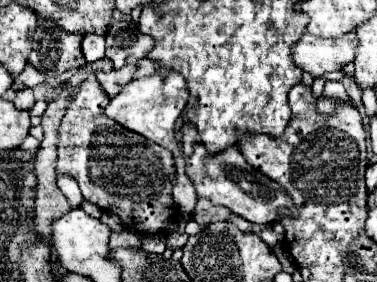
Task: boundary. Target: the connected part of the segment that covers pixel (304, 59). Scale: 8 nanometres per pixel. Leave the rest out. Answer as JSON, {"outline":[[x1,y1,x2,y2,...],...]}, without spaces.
{"outline":[[350,32,340,38,320,38,312,34,304,34,300,42,292,48,294,64,312,74,314,78,320,78,328,72,342,70,342,66,350,60,354,60,358,46,356,32]]}

